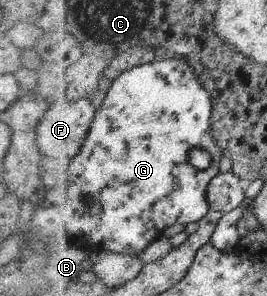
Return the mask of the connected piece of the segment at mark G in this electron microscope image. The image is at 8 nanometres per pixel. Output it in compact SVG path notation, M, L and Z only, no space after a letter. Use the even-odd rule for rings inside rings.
M172 59L172 61L158 61L151 64L141 65L128 70L124 77L119 77L108 96L104 101L104 105L100 108L91 134L87 137L83 150L80 155L70 160L64 167L54 167L49 173L49 187L45 199L37 205L34 215L31 217L31 226L33 234L37 237L35 242L26 242L23 248L36 248L38 246L51 247L67 247L78 246L90 249L91 253L99 251L114 252L119 254L137 255L150 247L157 239L164 236L164 231L176 223L188 225L188 223L200 223L212 211L210 202L208 201L208 190L212 181L220 173L220 163L224 159L224 153L220 144L216 141L213 134L212 120L214 115L214 103L212 103L212 95L208 93L208 89L200 83L198 75L194 73L194 69L180 59ZM194 149L205 149L211 154L211 166L205 170L198 169L192 165L190 161L190 153ZM86 195L94 197L94 199L86 199Z

